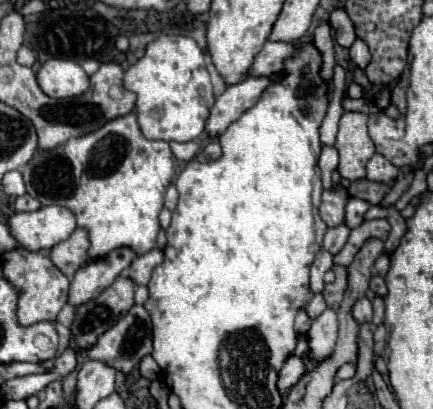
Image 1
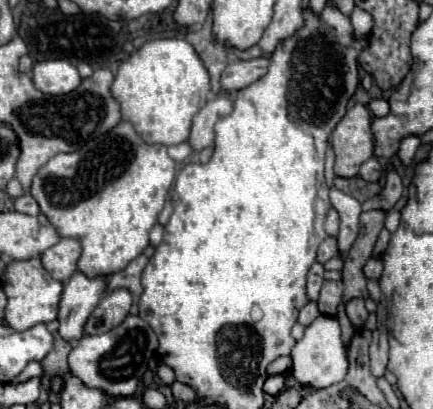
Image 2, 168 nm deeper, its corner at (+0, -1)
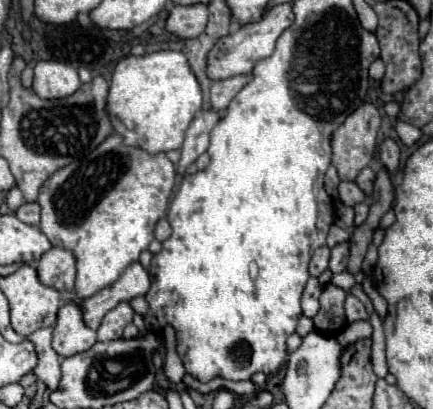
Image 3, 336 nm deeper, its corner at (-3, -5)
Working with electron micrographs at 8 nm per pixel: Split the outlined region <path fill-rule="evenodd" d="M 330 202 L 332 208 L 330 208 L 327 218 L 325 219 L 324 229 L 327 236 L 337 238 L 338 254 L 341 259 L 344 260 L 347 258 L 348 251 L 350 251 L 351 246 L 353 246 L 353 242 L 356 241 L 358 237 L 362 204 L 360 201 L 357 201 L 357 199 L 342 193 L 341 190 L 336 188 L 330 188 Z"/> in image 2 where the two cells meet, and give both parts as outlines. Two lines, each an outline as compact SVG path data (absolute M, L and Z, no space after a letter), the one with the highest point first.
M330 188L330 202L332 208L339 214L340 229L336 238L338 254L344 260L358 237L362 204L336 188Z
M330 208L327 218L325 219L325 231L327 236L336 237L340 229L339 214L334 208Z

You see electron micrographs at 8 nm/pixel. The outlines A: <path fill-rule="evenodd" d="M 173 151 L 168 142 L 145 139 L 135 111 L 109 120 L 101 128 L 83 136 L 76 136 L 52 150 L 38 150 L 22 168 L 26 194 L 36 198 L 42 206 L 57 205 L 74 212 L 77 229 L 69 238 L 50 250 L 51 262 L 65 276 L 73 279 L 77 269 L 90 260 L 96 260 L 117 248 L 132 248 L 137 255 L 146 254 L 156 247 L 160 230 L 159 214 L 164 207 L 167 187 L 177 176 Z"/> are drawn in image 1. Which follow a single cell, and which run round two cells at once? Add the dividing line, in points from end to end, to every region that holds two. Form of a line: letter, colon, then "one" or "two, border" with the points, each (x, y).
A: two, border (78, 227), (84, 227), (88, 231), (90, 246), (87, 255), (90, 259)

